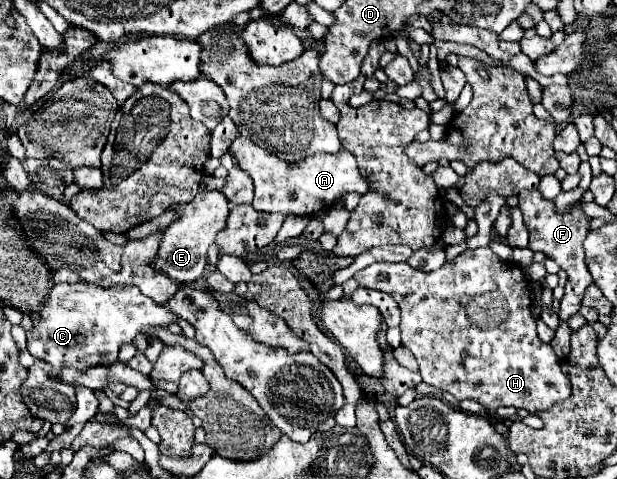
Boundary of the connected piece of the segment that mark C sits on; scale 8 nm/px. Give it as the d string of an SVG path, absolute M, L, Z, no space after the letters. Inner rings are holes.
M81 281L75 285L53 285L49 301L31 319L35 325L35 333L27 335L27 351L37 359L45 361L51 367L49 375L57 379L59 369L63 367L87 369L99 365L101 361L115 361L119 347L123 343L131 343L141 331L141 327L169 327L177 323L179 317L173 311L167 311L163 305L157 305L151 297L143 295L137 285L101 287L95 283Z

